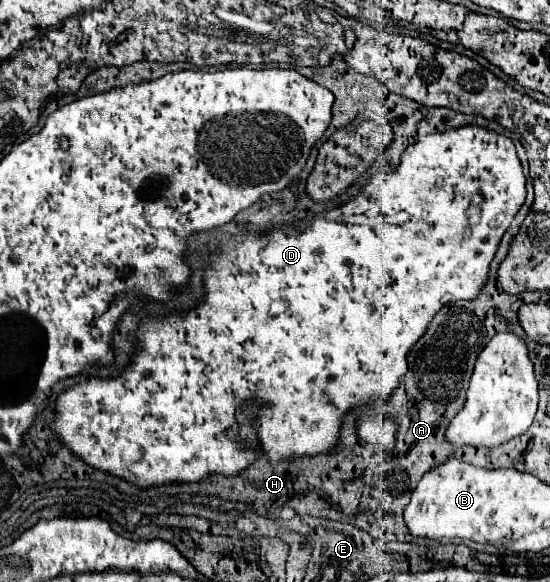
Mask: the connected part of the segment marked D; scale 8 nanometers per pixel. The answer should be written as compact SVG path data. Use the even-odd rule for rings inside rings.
M463 126L463 128L447 130L447 132L443 132L443 134L423 136L423 138L419 138L419 142L417 142L415 146L409 146L409 150L403 152L403 158L401 158L401 164L399 164L397 170L393 170L393 172L389 172L389 174L375 174L375 176L371 178L371 182L361 190L361 194L359 194L357 198L349 200L347 204L343 204L343 206L339 206L339 208L333 208L333 210L323 212L323 214L317 214L317 216L308 216L305 220L296 222L295 224L283 225L279 228L272 229L269 236L261 236L261 238L257 238L257 236L235 236L235 238L221 236L219 254L217 254L217 256L209 256L211 268L207 268L207 270L205 270L205 276L203 276L203 278L205 278L205 302L203 302L201 306L197 306L193 312L187 312L185 316L145 318L145 320L141 322L139 332L137 332L137 338L139 338L139 342L141 342L141 350L139 350L139 354L133 358L133 364L131 364L119 378L115 378L115 380L97 380L97 378L93 378L93 380L89 380L89 382L81 382L81 384L77 384L77 386L61 392L59 398L57 398L57 418L55 418L55 422L53 422L53 430L57 432L57 436L61 438L61 442L67 444L67 446L69 446L77 456L81 456L89 466L99 468L99 470L105 470L105 472L109 472L109 474L113 474L113 476L119 476L119 478L123 478L123 480L127 480L127 482L131 482L131 484L135 484L135 486L139 486L139 488L149 488L149 486L155 486L155 484L159 486L159 484L167 484L167 482L199 482L199 480L203 480L203 478L209 476L209 474L235 476L235 474L239 474L245 466L249 466L249 464L253 462L253 454L241 450L241 446L239 446L239 442L237 442L239 436L237 436L237 422L235 422L235 408L237 408L239 404L247 402L247 400L255 400L255 402L265 402L265 404L267 404L265 408L259 410L259 418L257 418L257 422L255 422L255 428L257 428L257 432L259 432L261 446L263 446L263 450L269 454L271 460L281 460L281 458L289 458L289 456L315 456L315 454L327 452L327 450L333 448L333 444L335 444L335 440L337 440L337 436L339 436L341 416L343 416L347 410L351 410L351 408L357 406L357 404L371 402L373 398L387 400L387 398L391 396L393 388L397 386L397 380L407 372L407 352L411 350L411 346L415 344L415 340L419 340L419 338L423 336L423 330L427 328L427 322L441 310L441 306L447 304L447 300L449 300L449 302L461 300L461 298L467 300L467 298L475 298L475 296L479 294L481 286L483 286L485 280L487 280L489 262L493 260L493 256L495 256L495 252L497 252L499 240L501 240L501 236L505 234L505 230L509 228L509 222L511 222L511 220L515 218L515 214L519 212L523 200L525 200L525 176L523 176L523 168L521 168L521 162L519 162L519 158L517 158L517 150L515 150L515 144L513 144L511 138L507 138L507 136L503 136L503 134L497 134L497 132L493 132L493 130L481 128L481 126ZM357 300L361 300L361 306L365 306L365 304L363 304L365 300L381 300L381 318L379 318L379 308L377 308L377 312L371 308L371 314L369 314L369 318L367 318L365 310L363 310L363 308L361 308L361 310L357 308L357 306L359 306Z

